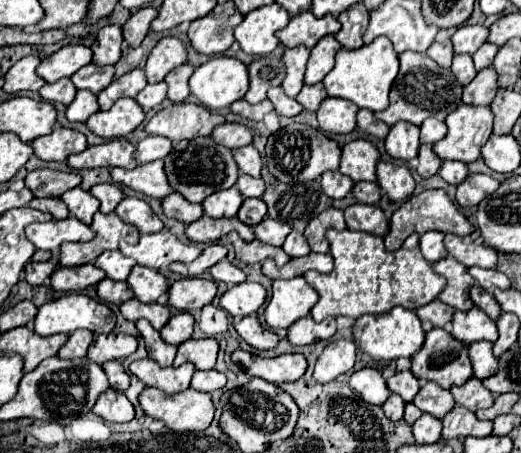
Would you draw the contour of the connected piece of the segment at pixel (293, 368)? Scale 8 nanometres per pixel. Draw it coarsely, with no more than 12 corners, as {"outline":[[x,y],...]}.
{"outline":[[234,350],[232,362],[272,384],[296,382],[306,372],[302,354],[260,358]]}

